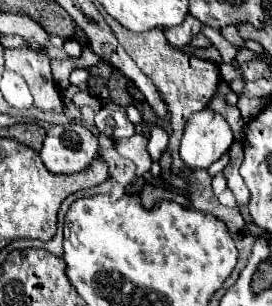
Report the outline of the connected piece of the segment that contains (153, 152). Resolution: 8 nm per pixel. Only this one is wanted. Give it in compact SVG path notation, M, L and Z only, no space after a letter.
M151 128L151 136L149 136L149 156L151 156L151 160L153 162L159 162L159 158L161 158L161 154L165 152L165 148L167 148L167 142L169 142L169 136L165 134L165 130L161 130L161 128Z

